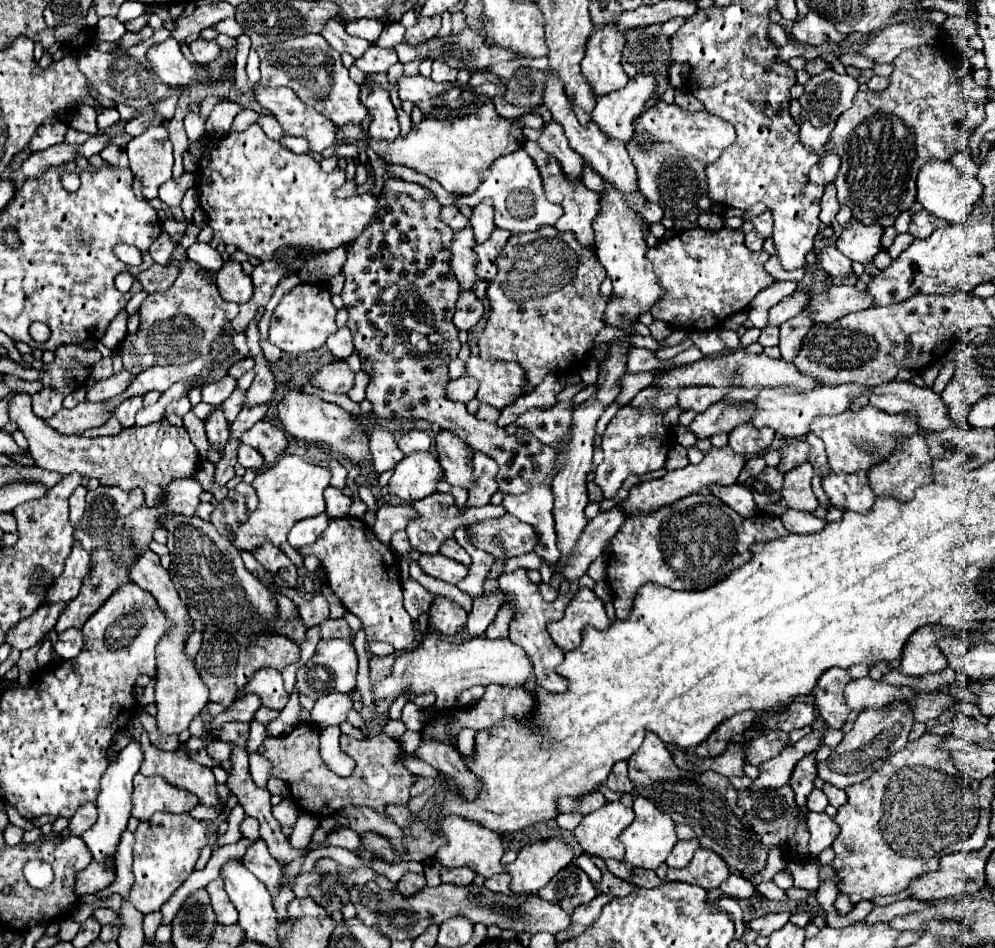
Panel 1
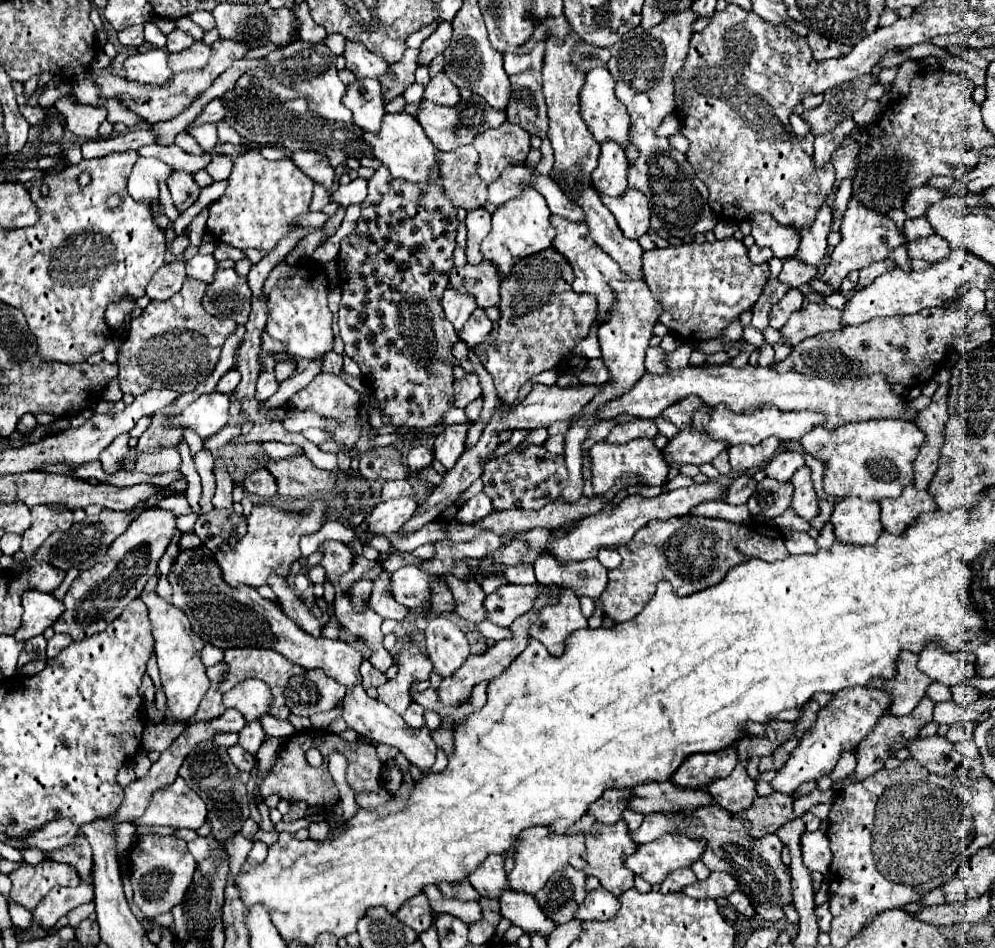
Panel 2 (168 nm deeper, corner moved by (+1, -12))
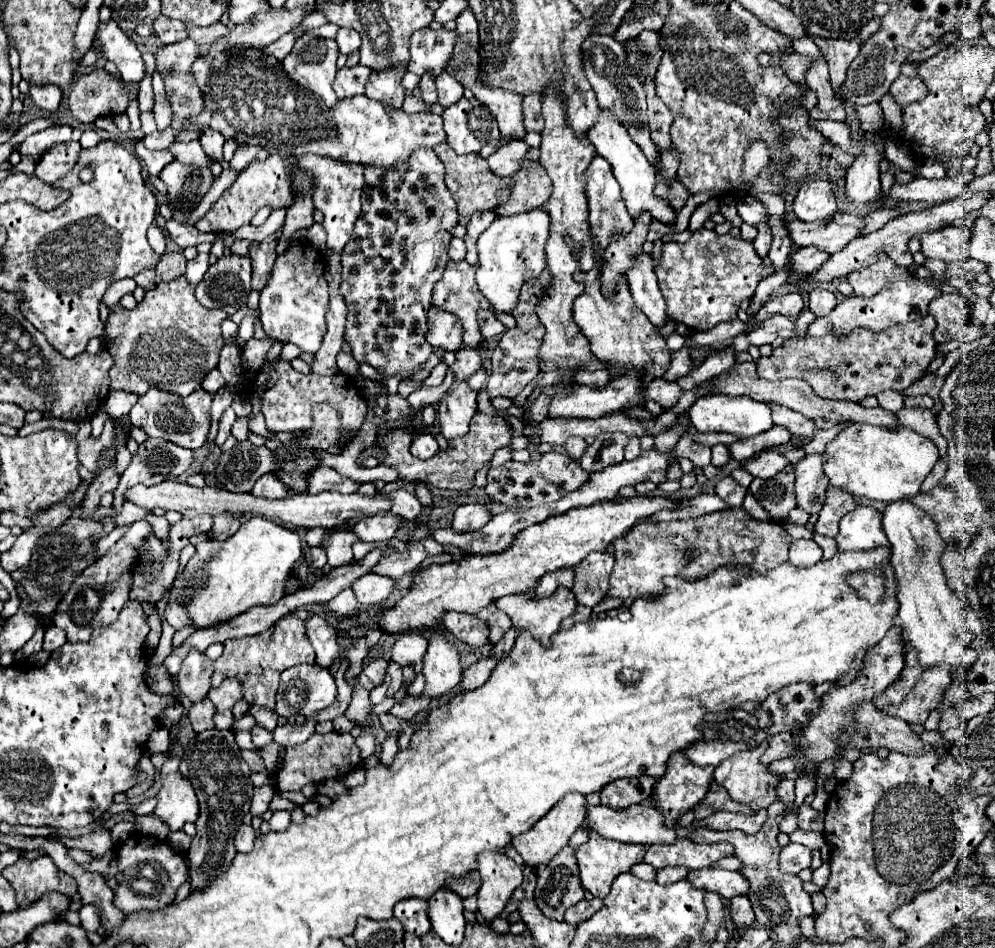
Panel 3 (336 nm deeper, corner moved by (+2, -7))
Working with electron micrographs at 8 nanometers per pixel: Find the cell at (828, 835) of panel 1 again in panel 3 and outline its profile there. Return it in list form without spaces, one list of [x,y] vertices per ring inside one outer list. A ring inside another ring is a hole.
[[[790,842],[780,852],[780,868],[788,874],[798,874],[800,870],[810,868],[810,864],[812,864],[812,850],[802,844]]]

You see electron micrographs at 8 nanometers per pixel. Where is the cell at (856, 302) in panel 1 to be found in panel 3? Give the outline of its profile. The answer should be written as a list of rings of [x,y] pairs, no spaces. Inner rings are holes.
[[[772,316],[768,320],[762,322],[762,326],[758,326],[756,330],[752,330],[748,334],[748,342],[754,346],[762,346],[762,344],[770,344],[776,338],[792,338],[796,334],[796,326],[794,320],[788,320],[788,316]]]

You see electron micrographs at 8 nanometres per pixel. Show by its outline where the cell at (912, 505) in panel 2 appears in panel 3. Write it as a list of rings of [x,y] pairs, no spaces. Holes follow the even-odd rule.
[[[902,498],[884,508],[882,528],[892,548],[892,566],[898,578],[898,618],[902,624],[902,638],[918,650],[918,660],[924,668],[934,668],[938,664],[970,668],[978,658],[972,648],[974,634],[966,626],[964,604],[960,604],[946,586],[944,570],[940,566],[946,542],[936,532],[936,522],[928,512],[916,508],[912,498]],[[920,546],[924,546],[926,552],[918,552]]]

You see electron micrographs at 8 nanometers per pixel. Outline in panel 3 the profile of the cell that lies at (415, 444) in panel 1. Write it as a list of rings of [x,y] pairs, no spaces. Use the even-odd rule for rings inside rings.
[[[430,432],[418,434],[418,436],[412,440],[410,452],[412,452],[412,456],[416,456],[416,458],[420,458],[420,460],[432,458],[432,456],[436,456],[436,452],[438,452],[438,442],[436,442],[436,438],[434,438]]]

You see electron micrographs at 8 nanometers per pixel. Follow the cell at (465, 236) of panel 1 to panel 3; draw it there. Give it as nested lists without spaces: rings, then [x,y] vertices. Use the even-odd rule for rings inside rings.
[[[432,306],[428,310],[428,344],[444,350],[458,350],[462,346],[464,328],[460,328],[460,320],[452,316],[452,312],[444,312],[442,308]]]

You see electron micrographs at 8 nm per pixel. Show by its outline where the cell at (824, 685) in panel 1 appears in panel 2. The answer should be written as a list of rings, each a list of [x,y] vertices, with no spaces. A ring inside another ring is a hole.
[[[841,689],[841,693],[833,695],[829,705],[821,707],[815,723],[803,733],[797,749],[791,753],[787,763],[777,771],[771,781],[775,791],[793,795],[801,783],[817,781],[825,773],[831,773],[843,751],[853,751],[863,737],[873,729],[877,719],[887,713],[891,705],[891,693],[883,689]]]

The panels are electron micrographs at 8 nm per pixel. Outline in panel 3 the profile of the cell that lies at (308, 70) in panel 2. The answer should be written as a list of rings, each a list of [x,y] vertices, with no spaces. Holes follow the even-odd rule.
[[[302,36],[296,40],[292,52],[282,60],[284,72],[302,88],[318,94],[328,108],[334,108],[338,98],[332,90],[336,68],[338,44],[334,40]]]

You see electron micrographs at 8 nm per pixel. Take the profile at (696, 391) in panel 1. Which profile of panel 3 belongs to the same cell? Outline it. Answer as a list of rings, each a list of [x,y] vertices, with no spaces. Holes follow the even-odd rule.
[[[654,378],[648,384],[648,398],[658,402],[664,410],[670,410],[672,406],[676,406],[682,394],[684,392],[676,382],[666,382],[664,378]]]

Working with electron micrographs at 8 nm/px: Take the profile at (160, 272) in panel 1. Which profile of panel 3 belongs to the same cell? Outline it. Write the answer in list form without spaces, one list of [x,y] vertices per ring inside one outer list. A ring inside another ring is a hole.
[[[182,252],[174,254],[162,254],[158,266],[156,266],[156,284],[166,284],[174,278],[180,278],[186,268],[186,258]]]

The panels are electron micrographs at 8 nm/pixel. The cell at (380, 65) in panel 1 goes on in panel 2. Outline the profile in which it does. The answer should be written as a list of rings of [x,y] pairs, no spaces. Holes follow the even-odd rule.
[[[347,41],[343,57],[347,61],[347,69],[351,73],[355,73],[357,79],[381,77],[381,73],[385,73],[389,69],[389,65],[385,61],[381,61],[381,57],[375,57],[373,53],[369,53],[367,47],[359,41],[357,43]]]

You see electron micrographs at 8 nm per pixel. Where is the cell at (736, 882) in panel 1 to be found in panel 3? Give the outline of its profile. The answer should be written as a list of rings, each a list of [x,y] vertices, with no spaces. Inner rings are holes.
[[[736,896],[730,900],[730,916],[740,926],[750,926],[754,922],[754,910],[746,896]]]

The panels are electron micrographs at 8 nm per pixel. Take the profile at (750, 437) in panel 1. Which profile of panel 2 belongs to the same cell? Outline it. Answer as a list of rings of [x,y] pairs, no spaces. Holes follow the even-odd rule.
[[[769,437],[769,439],[761,441],[759,445],[729,447],[729,463],[735,471],[747,471],[747,469],[763,467],[773,457],[779,443],[781,441],[777,437]]]

